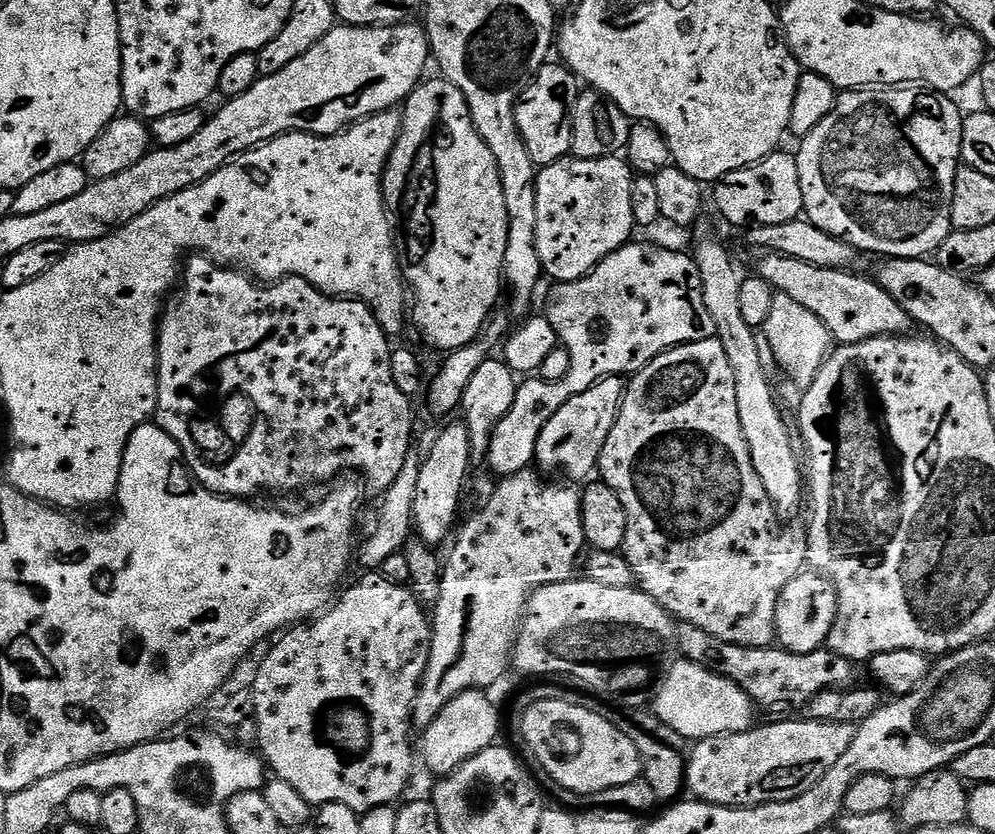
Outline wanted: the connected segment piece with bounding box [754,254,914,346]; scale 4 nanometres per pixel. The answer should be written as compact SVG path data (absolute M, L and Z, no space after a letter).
M761 255L761 260L754 268L755 275L772 285L779 295L794 298L798 306L806 306L826 326L837 345L857 344L879 336L898 336L913 331L911 318L882 290L875 279L855 276L855 271L842 268L823 268L802 262L798 258Z

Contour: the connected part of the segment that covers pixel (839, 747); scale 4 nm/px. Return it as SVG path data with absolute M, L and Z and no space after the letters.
M780 718L768 722L765 728L753 726L746 732L711 736L695 741L686 760L686 788L695 799L705 804L721 804L727 808L753 808L759 804L773 804L793 800L810 790L846 754L854 742L856 728L851 724L821 722L807 718Z

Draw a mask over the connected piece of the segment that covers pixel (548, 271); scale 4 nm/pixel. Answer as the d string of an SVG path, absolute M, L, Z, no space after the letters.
M619 155L607 156L606 158L594 158L593 160L565 158L553 164L545 164L537 171L536 197L538 198L538 234L536 235L536 245L538 246L540 267L543 275L547 277L547 279L549 276L549 281L562 284L574 282L578 278L590 274L590 270L594 270L598 262L602 262L610 254L614 254L614 250L618 250L623 244L627 244L633 239L632 230L634 231L634 223L631 214L631 188L633 179L634 173L632 171L632 165L628 163L627 159L621 158Z

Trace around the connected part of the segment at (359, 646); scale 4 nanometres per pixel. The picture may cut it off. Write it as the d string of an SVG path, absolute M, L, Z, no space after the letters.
M364 574L360 581L357 582L353 588L345 587L343 591L339 593L338 599L321 615L319 618L313 619L311 622L305 623L303 626L292 626L287 629L275 641L276 645L269 650L264 656L264 661L260 664L260 669L256 672L256 681L250 684L251 699L254 702L254 706L257 707L257 734L258 734L258 748L262 753L263 759L266 761L267 767L272 768L274 771L275 779L285 780L290 782L290 786L294 786L294 790L298 790L298 794L302 794L302 798L306 798L306 802L310 802L313 806L319 806L321 804L345 804L350 806L350 810L354 810L358 813L369 812L374 810L378 806L386 806L387 804L395 805L396 799L403 794L408 788L408 783L412 780L412 748L414 752L414 740L412 744L412 732L414 733L414 709L416 707L416 695L420 692L420 684L424 681L424 671L426 666L430 662L430 650L432 649L432 630L434 627L433 621L430 619L424 611L426 611L425 605L420 602L418 597L412 591L411 587L403 584L392 584L382 574Z

